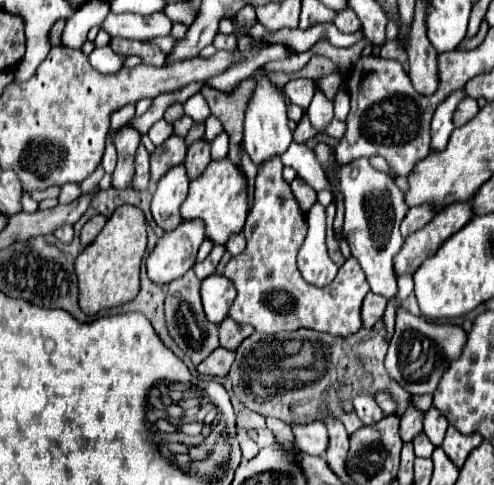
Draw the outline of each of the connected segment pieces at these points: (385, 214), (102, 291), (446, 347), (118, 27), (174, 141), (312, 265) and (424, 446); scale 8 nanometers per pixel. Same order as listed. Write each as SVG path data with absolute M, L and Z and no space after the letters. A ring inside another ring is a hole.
M358 158L352 164L338 166L338 182L346 206L344 236L348 240L352 256L362 266L370 290L384 296L386 300L392 300L398 294L392 258L400 252L404 244L404 238L400 236L400 222L410 210L404 202L404 192L394 184L388 174L376 170L368 158Z
M120 206L106 220L106 226L96 236L94 244L86 246L74 262L78 278L78 306L84 314L98 314L102 310L120 306L136 298L140 290L140 262L146 250L146 218L140 208Z
M398 306L396 308L396 332L390 340L388 346L388 354L386 354L386 370L390 372L390 376L408 392L408 394L432 394L434 388L438 386L438 380L442 378L442 372L446 372L446 368L450 366L450 360L458 358L458 352L462 352L462 342L466 342L466 332L460 326L452 326L452 324L432 324L426 322L420 316L412 316L406 308Z
M108 14L100 24L104 32L110 36L122 36L132 40L152 40L158 36L168 36L172 30L172 22L166 14L154 16L134 16L134 14Z
M172 134L162 146L158 146L150 154L150 180L158 182L170 168L174 168L176 164L182 164L184 156L186 156L184 138L178 138Z
M316 202L306 218L308 236L298 252L298 270L308 284L318 288L336 278L338 266L330 260L326 250L326 210Z
M420 434L412 444L414 444L414 454L418 458L430 458L432 456L434 446L430 444L430 440L426 440L426 434Z

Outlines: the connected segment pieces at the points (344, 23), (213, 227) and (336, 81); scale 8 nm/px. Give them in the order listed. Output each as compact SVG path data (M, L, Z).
M346 8L342 14L338 14L334 18L334 24L344 34L354 34L354 32L360 30L360 20L358 20L358 16L350 8Z
M228 158L210 162L204 174L190 182L190 194L180 208L182 220L202 220L206 228L206 238L212 244L226 246L228 238L244 228L248 214L248 196L246 196L246 176L234 166Z
M328 74L328 76L318 78L318 80L316 80L316 86L320 88L320 92L322 92L328 100L334 102L334 96L336 96L336 92L338 92L338 88L340 88L340 78L336 78L336 74Z

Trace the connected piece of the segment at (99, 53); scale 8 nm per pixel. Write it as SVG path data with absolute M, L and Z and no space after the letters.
M110 46L104 48L94 48L90 54L90 64L100 72L100 74L114 74L124 66L126 56L116 54Z

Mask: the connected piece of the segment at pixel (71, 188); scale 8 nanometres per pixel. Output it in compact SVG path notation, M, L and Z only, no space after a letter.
M66 184L66 186L62 186L62 192L60 192L58 202L60 204L70 204L70 202L78 200L80 196L82 196L82 190L80 190L78 184Z

